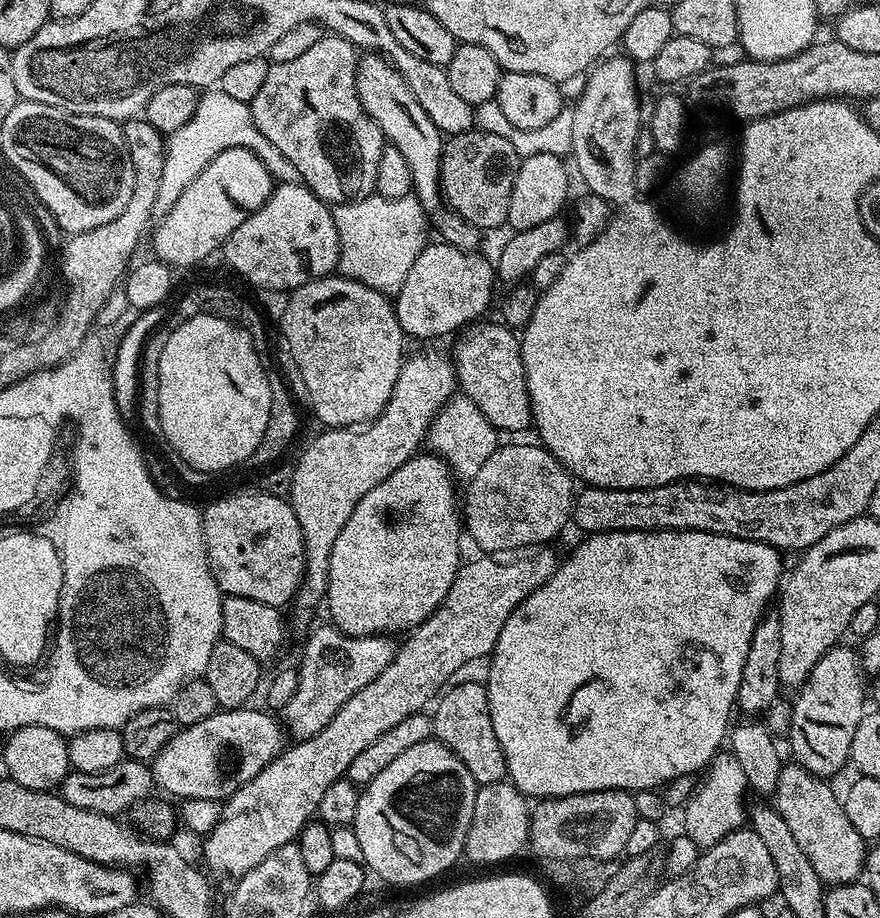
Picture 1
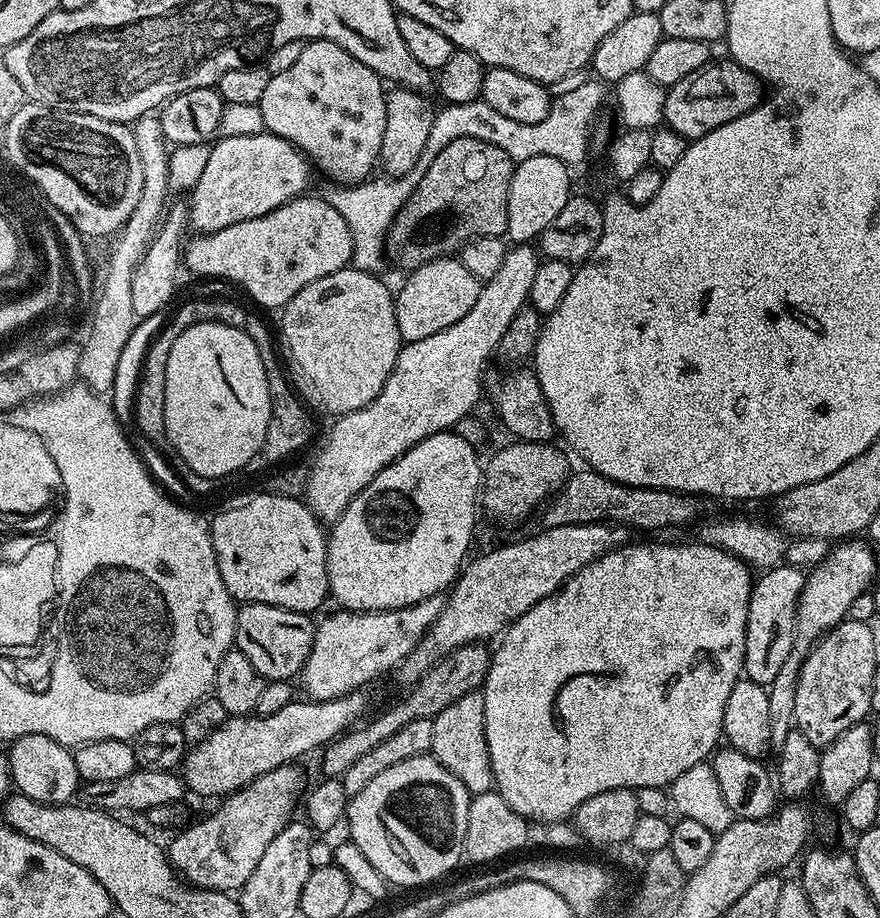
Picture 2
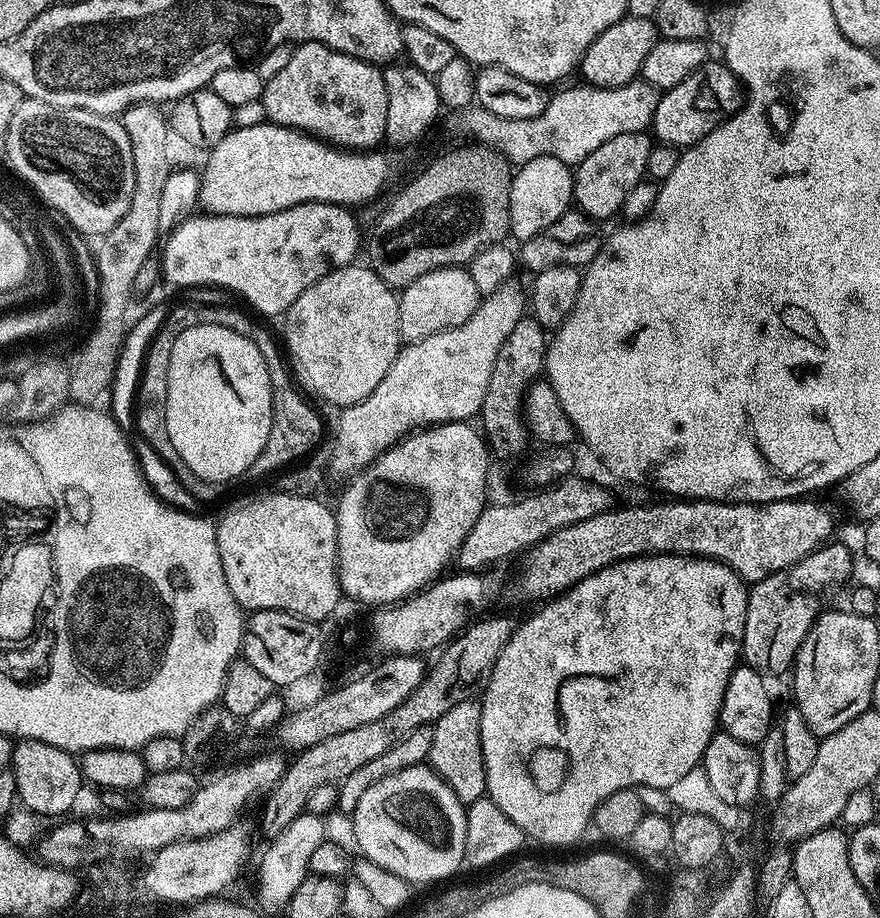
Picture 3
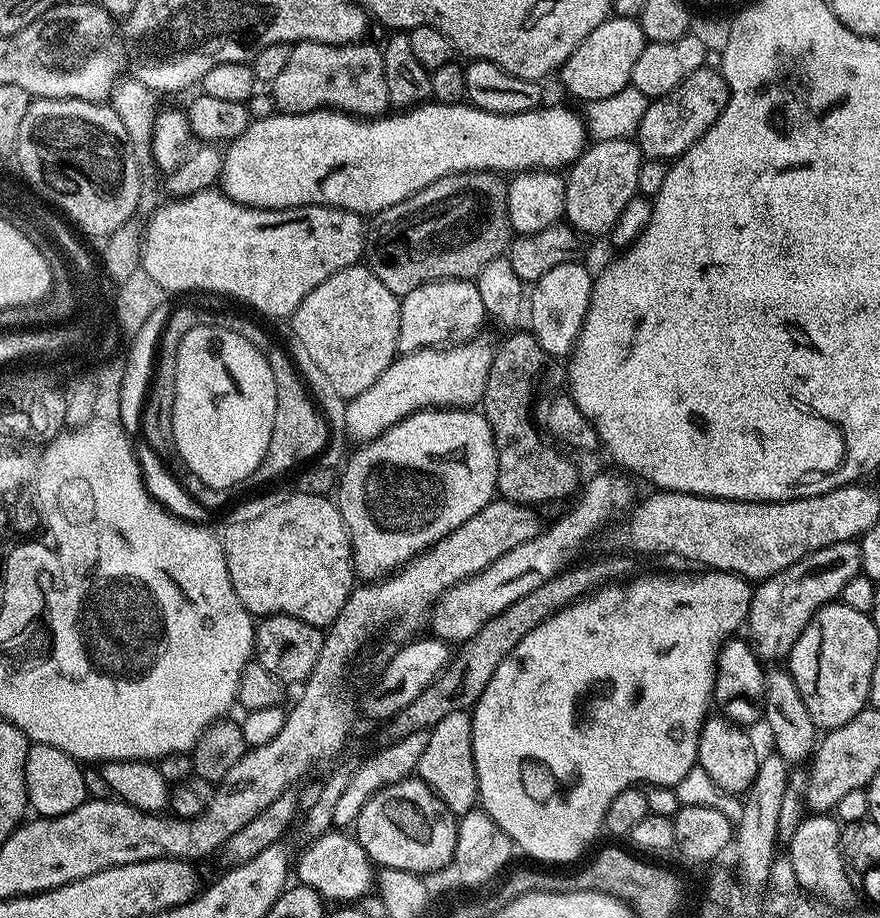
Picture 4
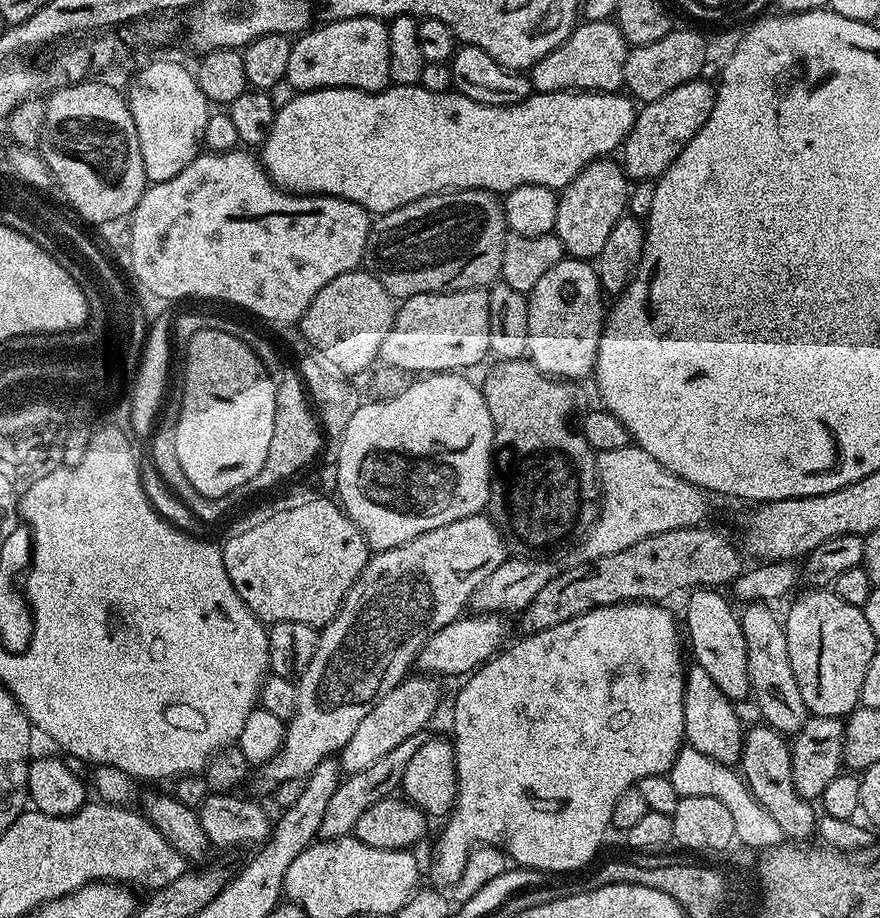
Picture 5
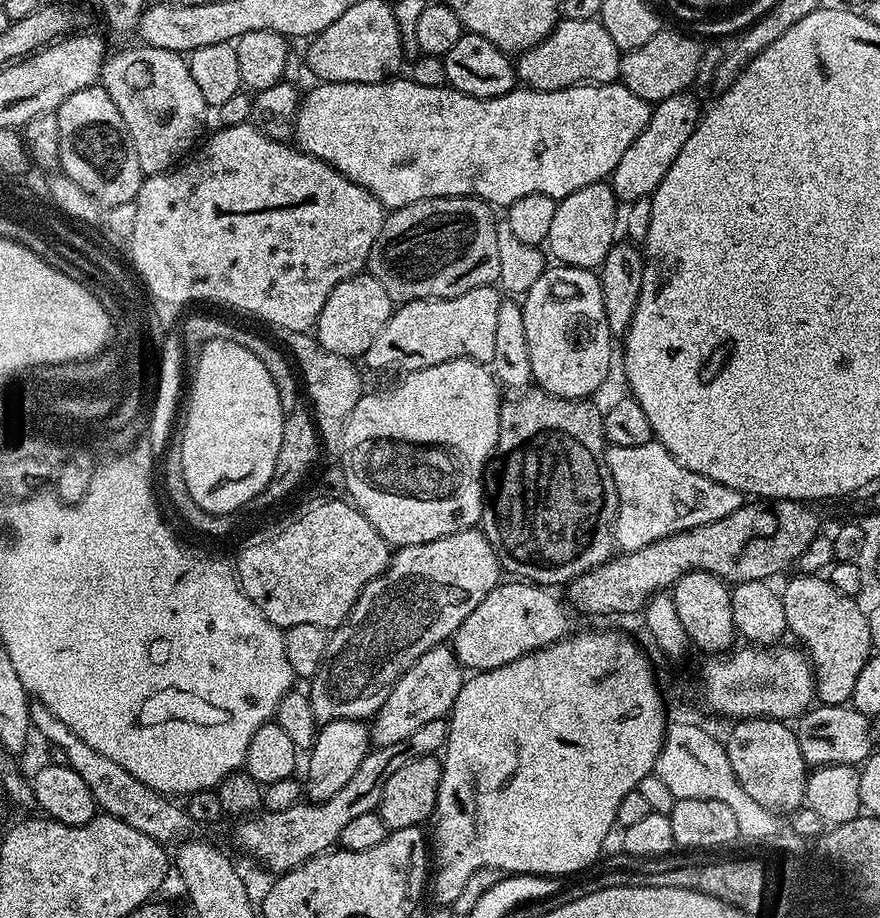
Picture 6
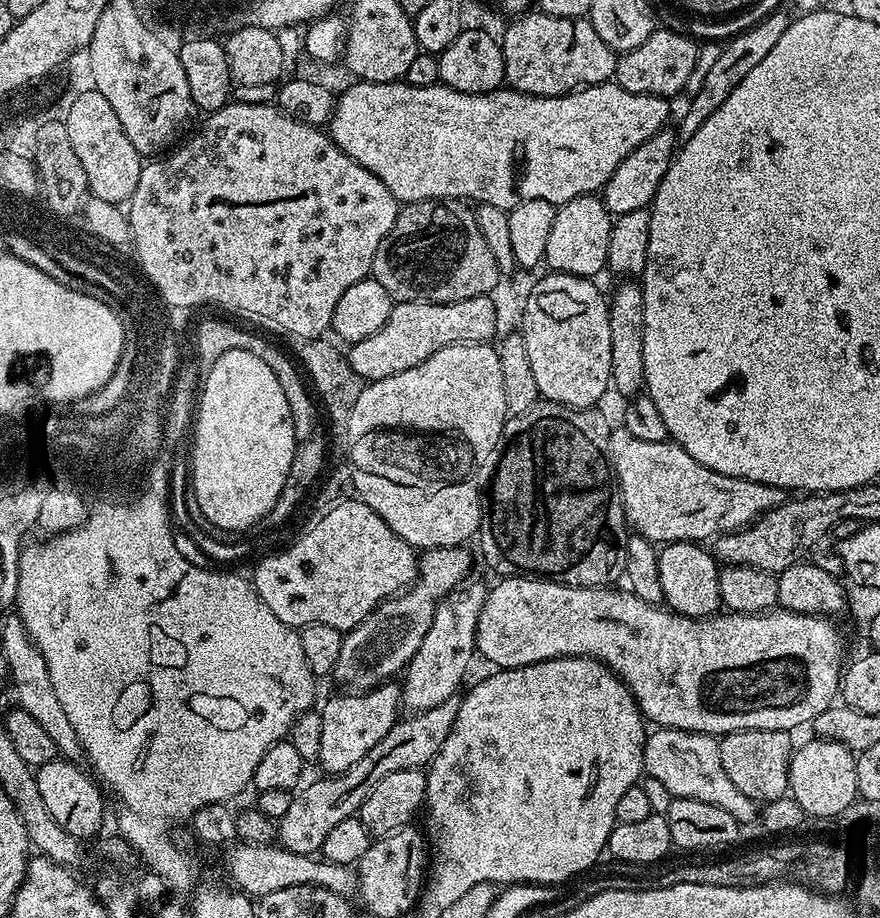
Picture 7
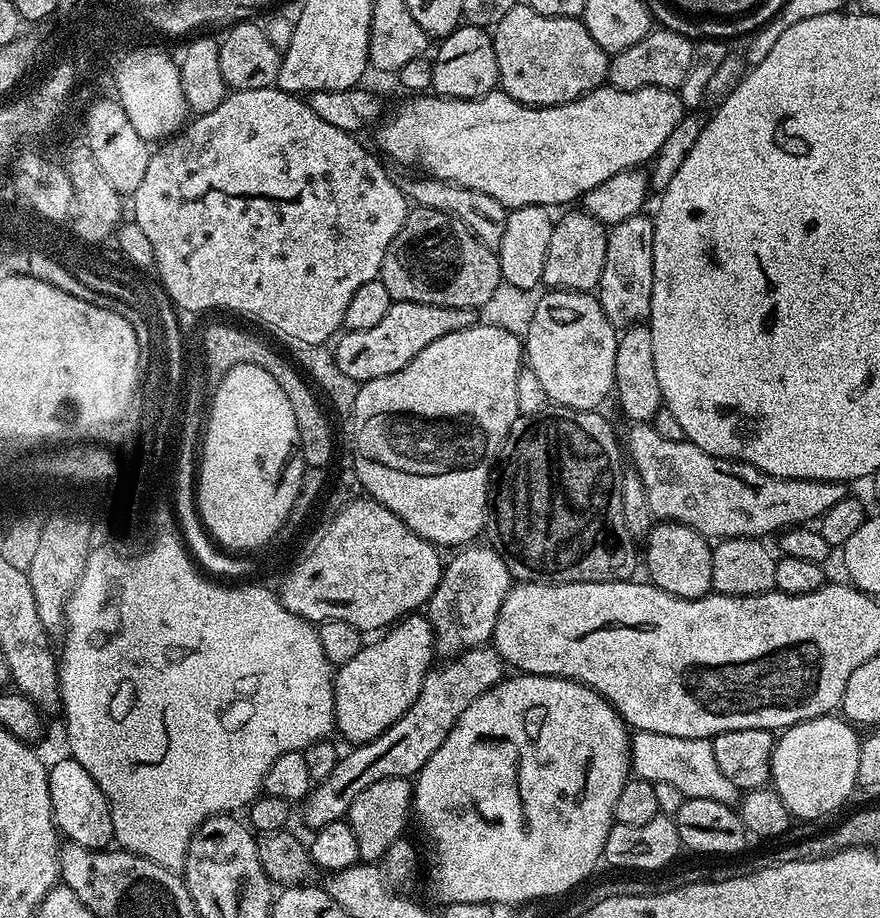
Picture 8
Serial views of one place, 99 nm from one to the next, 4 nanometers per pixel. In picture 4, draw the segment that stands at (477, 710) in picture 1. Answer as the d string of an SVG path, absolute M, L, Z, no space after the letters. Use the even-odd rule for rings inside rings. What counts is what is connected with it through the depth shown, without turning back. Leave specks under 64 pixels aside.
M467 711L446 714L442 722L428 732L426 750L418 758L415 775L432 787L439 800L459 818L473 811L478 804L476 790L476 767L472 754L472 717Z

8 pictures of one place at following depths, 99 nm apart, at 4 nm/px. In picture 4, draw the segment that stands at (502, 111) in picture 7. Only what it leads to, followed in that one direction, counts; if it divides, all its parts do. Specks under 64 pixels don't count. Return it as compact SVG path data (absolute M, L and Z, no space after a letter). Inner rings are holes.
M423 102L409 107L407 110L396 110L391 114L381 114L375 118L361 118L331 108L315 108L312 112L289 112L287 114L277 114L270 118L262 118L261 120L253 119L244 133L227 145L224 152L222 190L232 200L237 200L240 204L246 204L251 208L301 208L307 204L326 204L329 208L341 208L347 212L358 212L361 217L368 218L377 212L385 212L390 206L394 206L398 202L418 194L423 188L433 184L434 181L440 180L443 176L451 176L454 172L519 174L529 170L567 169L575 164L577 158L584 153L589 136L590 133L586 127L585 117L581 113L579 116L578 113L571 112L568 108L541 106L522 114L494 114L481 108L473 108L467 102L458 104Z

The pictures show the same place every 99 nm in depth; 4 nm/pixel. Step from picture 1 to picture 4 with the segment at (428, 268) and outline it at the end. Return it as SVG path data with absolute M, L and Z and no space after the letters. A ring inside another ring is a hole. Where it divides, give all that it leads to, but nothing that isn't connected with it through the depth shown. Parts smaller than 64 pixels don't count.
M435 280L410 290L400 301L400 329L398 330L397 353L417 352L419 348L433 346L457 346L467 344L481 335L480 327L486 324L482 298L478 286L471 280Z

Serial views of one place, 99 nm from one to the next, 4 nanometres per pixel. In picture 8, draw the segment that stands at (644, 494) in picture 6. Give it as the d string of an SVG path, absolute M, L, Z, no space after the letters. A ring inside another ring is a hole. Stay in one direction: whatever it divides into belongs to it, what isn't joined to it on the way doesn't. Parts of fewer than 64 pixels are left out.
M636 422L631 427L626 452L632 455L631 467L642 478L653 517L690 526L705 538L768 538L771 532L776 534L789 526L808 526L846 495L845 485L838 480L783 480L740 460L706 454L685 439L670 442L651 423Z

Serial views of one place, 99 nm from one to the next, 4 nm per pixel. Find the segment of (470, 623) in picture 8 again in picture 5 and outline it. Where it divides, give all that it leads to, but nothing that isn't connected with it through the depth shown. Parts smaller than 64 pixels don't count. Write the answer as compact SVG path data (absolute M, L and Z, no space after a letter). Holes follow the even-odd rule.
M412 674L402 681L362 722L358 722L358 727L354 729L354 735L350 742L340 749L338 753L338 763L341 773L351 774L358 770L366 770L366 766L374 766L378 758L383 758L394 750L394 746L406 742L410 734L418 734L427 729L427 724L431 722L432 715L440 708L440 684L439 679L433 678L428 674Z

